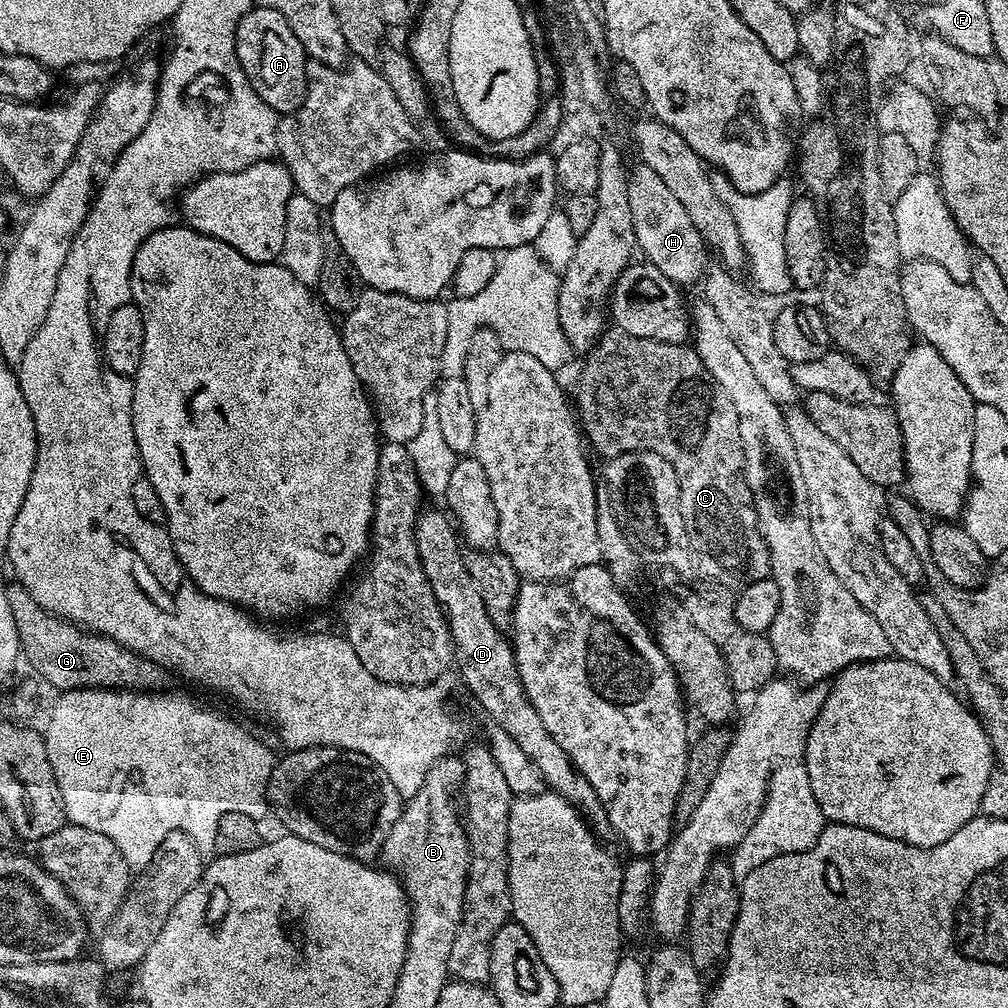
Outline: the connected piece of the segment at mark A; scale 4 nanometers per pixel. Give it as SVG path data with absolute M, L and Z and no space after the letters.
M251 7L236 27L236 57L258 98L278 114L296 112L308 89L308 66L304 48L298 42L290 22L278 10Z

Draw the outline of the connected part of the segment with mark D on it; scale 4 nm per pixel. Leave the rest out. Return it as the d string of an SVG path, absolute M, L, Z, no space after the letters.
M425 507L417 516L416 545L426 582L448 617L455 671L460 671L469 694L480 703L481 710L492 719L491 723L506 730L506 734L510 734L510 738L522 746L526 758L538 766L538 774L542 774L545 785L573 804L597 833L607 833L610 828L608 815L598 794L594 794L594 786L586 782L566 750L562 750L562 746L550 738L546 726L542 726L542 718L538 718L538 710L534 710L522 686L509 637L494 626L494 622L490 622L490 614L486 614L486 605L482 603L482 594L478 594L478 586L474 586L474 578L470 578L470 570L466 570L457 529L453 521L441 512Z

